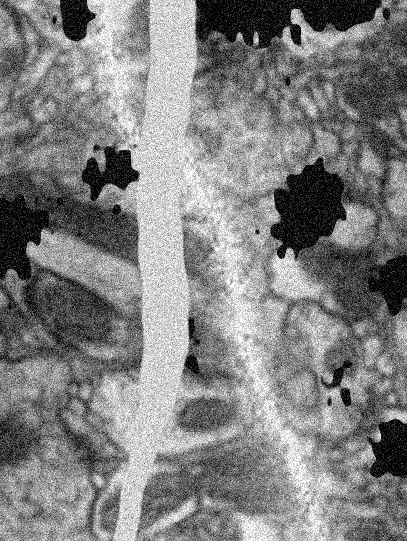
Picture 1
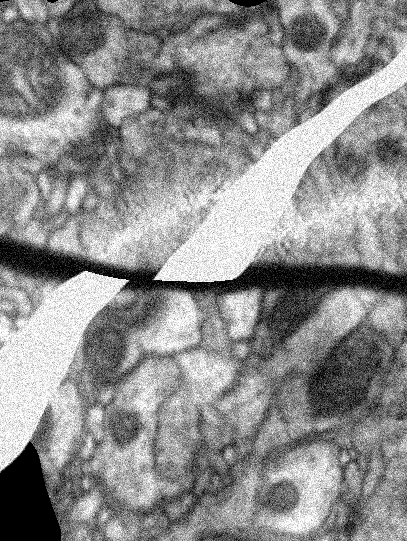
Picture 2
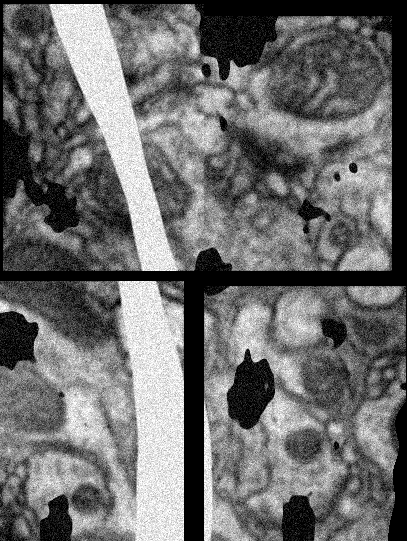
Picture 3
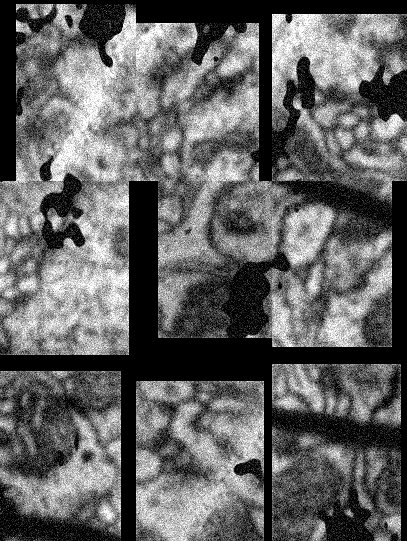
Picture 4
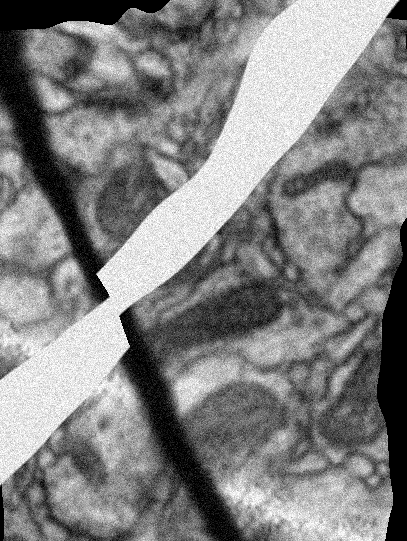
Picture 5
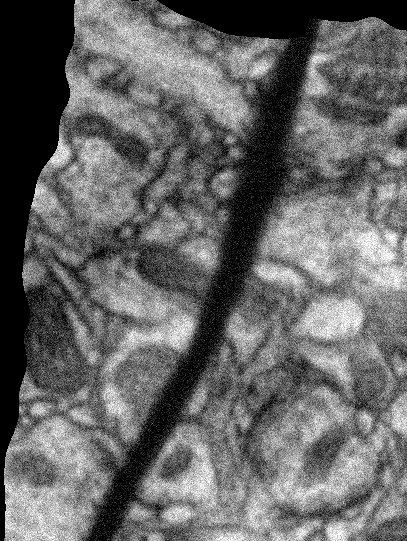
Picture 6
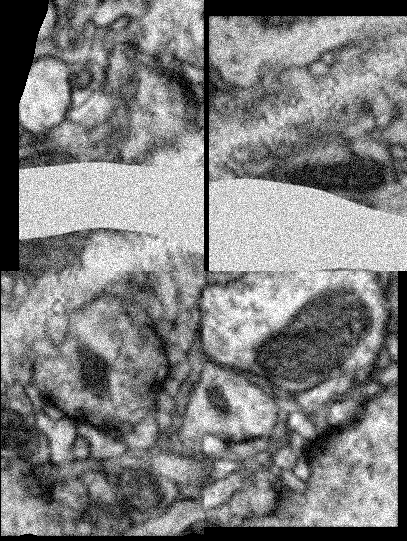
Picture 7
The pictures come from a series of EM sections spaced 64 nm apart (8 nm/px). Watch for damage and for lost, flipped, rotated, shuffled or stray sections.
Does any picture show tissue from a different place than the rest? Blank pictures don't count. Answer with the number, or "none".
none

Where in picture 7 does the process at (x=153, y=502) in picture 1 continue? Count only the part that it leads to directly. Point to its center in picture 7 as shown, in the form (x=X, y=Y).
(x=249, y=501)

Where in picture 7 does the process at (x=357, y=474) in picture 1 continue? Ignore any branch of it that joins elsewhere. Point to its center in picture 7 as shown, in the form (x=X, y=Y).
(x=81, y=450)

